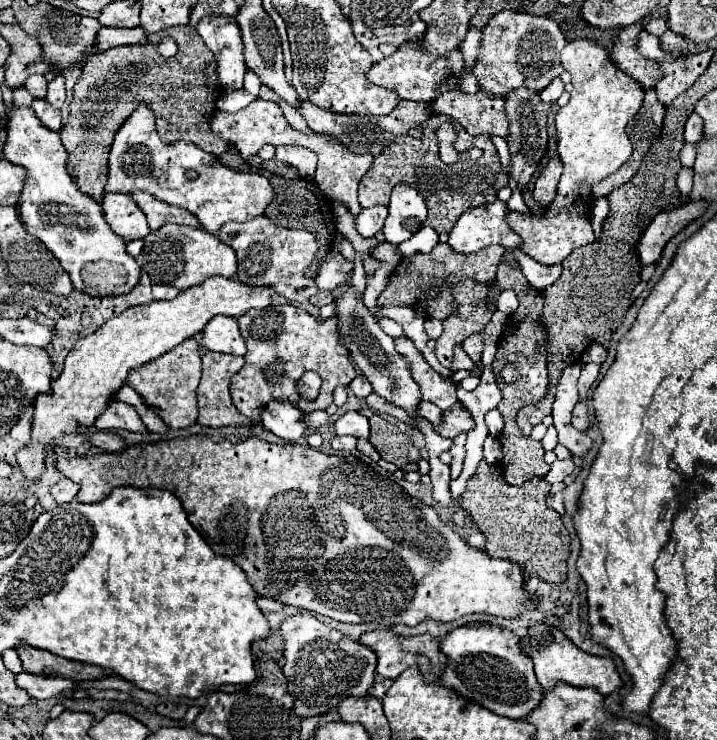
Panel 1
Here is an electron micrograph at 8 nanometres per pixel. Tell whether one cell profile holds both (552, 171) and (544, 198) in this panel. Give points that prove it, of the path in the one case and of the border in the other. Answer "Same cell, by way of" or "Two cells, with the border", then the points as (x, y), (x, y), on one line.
Same cell, by way of (547, 196)

